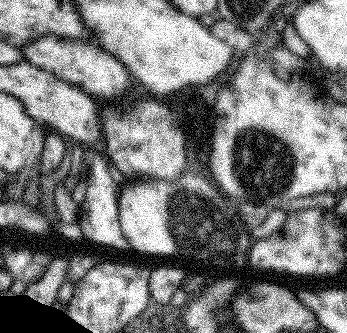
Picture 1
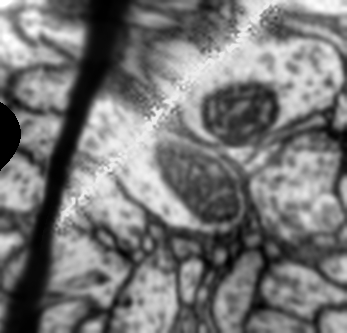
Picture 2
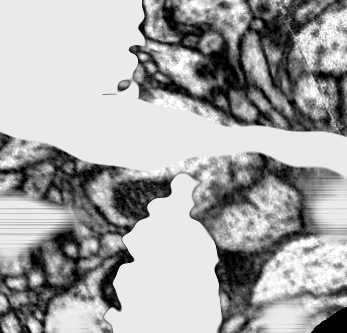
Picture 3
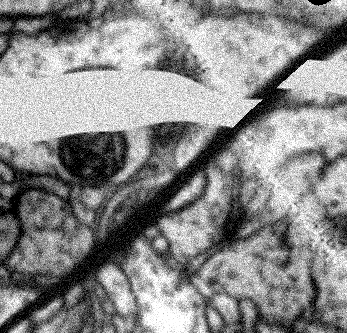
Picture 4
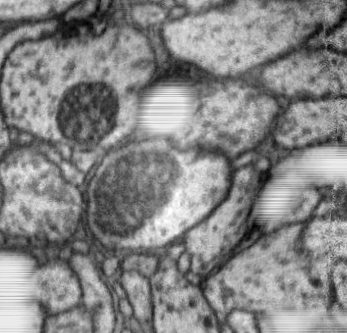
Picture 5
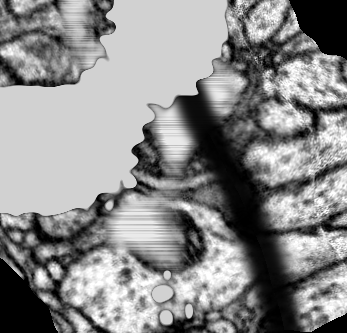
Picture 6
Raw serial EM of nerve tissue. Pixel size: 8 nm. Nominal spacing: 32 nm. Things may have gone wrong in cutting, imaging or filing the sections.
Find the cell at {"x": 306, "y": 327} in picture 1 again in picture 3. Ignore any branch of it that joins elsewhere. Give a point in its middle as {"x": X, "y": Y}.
{"x": 21, "y": 149}

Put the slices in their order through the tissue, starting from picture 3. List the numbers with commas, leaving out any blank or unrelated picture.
3, 6, 4, 5, 2, 1

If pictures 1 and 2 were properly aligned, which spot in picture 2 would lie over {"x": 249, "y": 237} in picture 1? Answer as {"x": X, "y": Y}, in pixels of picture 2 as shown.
{"x": 240, "y": 172}

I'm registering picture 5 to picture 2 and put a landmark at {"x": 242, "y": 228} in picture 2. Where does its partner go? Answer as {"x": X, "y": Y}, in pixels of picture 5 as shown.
{"x": 90, "y": 240}

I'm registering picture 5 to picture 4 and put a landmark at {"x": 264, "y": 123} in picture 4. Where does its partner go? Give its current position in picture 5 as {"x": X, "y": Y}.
{"x": 288, "y": 114}

